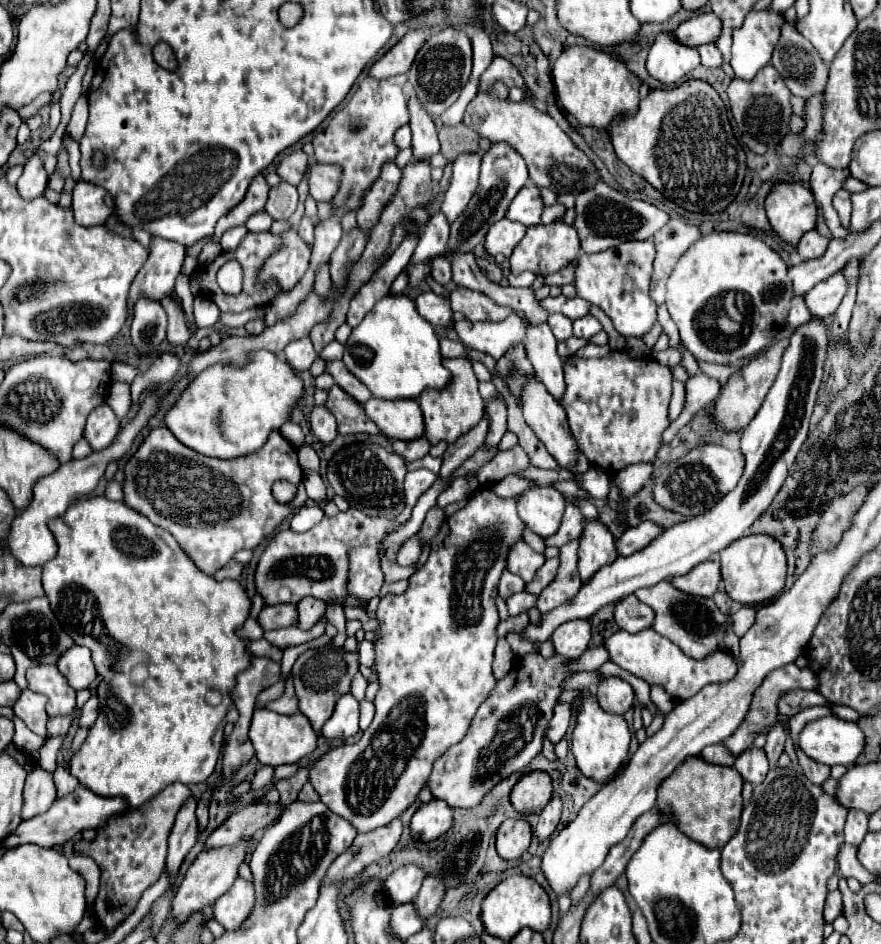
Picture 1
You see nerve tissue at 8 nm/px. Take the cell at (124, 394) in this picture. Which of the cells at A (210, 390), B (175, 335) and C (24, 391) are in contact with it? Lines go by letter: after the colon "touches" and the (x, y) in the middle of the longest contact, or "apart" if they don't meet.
A: apart
B: apart
C: touches (106, 390)

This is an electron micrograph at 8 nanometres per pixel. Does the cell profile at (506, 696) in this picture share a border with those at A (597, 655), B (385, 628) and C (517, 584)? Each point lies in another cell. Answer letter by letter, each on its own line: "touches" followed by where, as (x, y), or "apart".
A: touches (566, 667)
B: touches (464, 734)
C: apart

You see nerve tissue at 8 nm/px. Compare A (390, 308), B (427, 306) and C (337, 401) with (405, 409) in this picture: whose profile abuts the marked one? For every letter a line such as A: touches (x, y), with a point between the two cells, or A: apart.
A: touches (393, 400)
B: apart
C: touches (371, 419)

